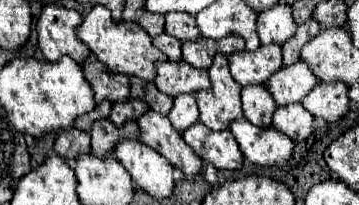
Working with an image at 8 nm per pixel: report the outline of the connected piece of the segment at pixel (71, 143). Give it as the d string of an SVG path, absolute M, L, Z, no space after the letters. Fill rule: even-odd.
M71 126L69 130L59 130L57 140L55 140L55 152L59 156L65 156L67 160L73 160L85 152L91 152L89 132L79 130L75 126Z

